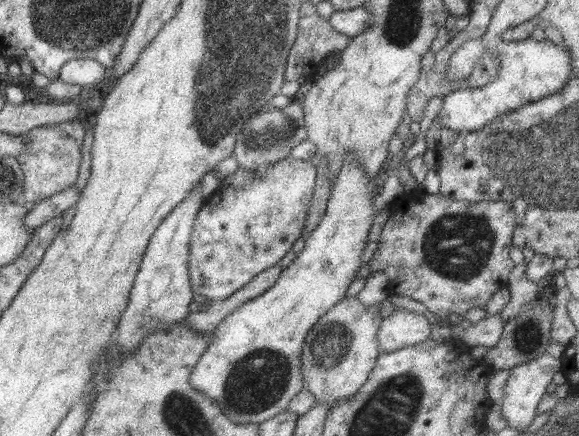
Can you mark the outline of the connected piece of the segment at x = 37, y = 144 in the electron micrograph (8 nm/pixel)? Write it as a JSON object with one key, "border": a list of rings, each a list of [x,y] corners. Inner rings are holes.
{"border":[[[67,121],[35,127],[22,136],[26,146],[24,152],[16,157],[24,175],[21,201],[27,204],[37,204],[74,184],[81,159],[79,147],[85,132],[86,129],[80,122]]]}

